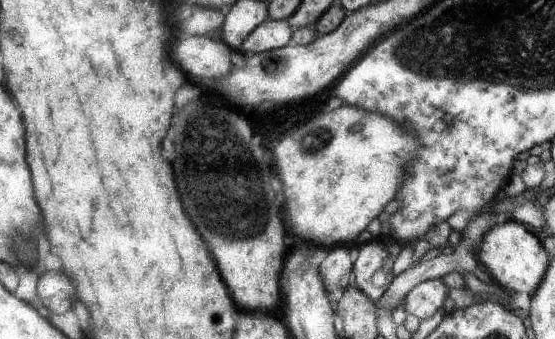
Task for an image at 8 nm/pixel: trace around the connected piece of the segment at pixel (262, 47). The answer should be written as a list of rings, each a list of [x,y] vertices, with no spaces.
[[[267,18],[259,24],[241,44],[240,52],[245,55],[270,52],[292,43],[293,28],[287,20]]]

